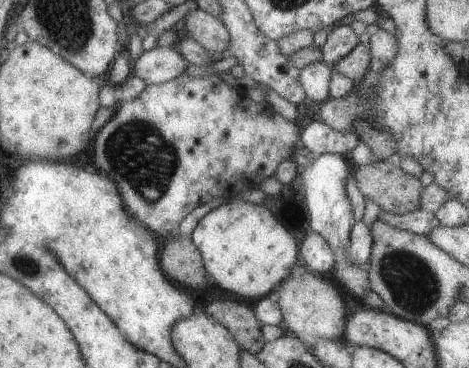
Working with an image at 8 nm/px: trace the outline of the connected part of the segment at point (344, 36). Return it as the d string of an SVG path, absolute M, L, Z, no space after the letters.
M344 21L342 26L332 30L326 43L320 47L322 63L333 67L342 57L351 53L359 43L359 36L352 31L348 21Z

